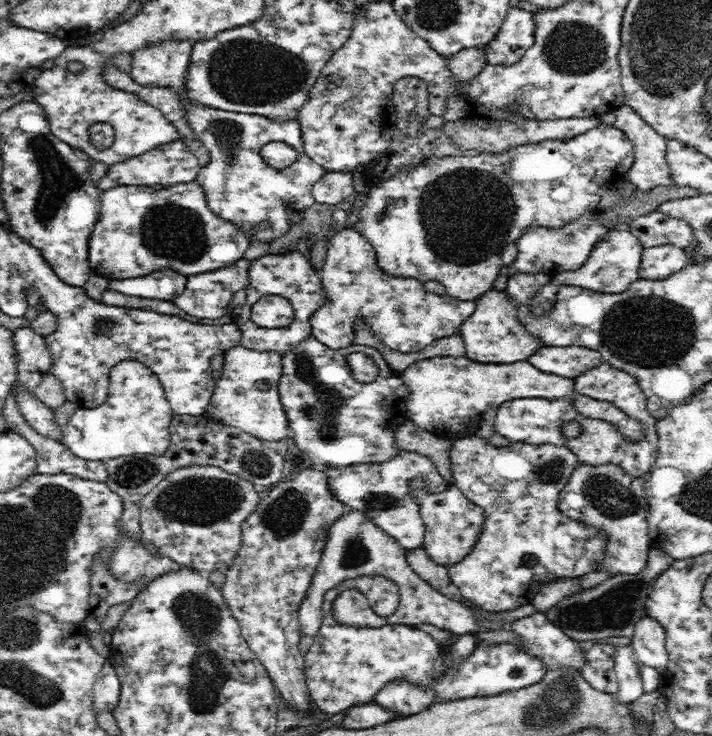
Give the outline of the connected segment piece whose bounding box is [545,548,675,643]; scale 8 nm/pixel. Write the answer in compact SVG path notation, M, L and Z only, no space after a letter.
M651 548L646 568L638 575L616 575L602 585L584 589L580 594L563 598L560 602L545 610L550 622L562 629L566 636L582 642L589 640L601 642L610 637L627 636L632 638L636 623L646 616L644 604L658 576L664 572L675 559L664 550Z

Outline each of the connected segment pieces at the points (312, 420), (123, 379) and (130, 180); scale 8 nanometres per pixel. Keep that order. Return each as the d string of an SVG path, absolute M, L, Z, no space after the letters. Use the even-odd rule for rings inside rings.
M311 334L298 346L284 352L281 370L278 395L286 411L288 427L297 447L312 458L314 469L324 471L328 466L381 463L399 454L394 434L409 420L409 390L401 379L400 371L390 369L378 349L354 343L334 349ZM353 352L362 352L374 360L378 368L376 380L363 383L354 379L346 359Z
M125 360L110 369L106 402L94 411L78 408L62 427L60 441L78 458L90 461L106 462L138 453L162 456L170 446L172 417L170 403L158 377L142 362Z
M182 138L174 140L174 142L166 142L160 146L156 146L144 154L127 158L125 161L118 162L113 166L109 166L107 176L119 185L134 186L160 186L167 187L178 183L187 183L196 181L198 172L201 170L200 163L196 155L184 144Z

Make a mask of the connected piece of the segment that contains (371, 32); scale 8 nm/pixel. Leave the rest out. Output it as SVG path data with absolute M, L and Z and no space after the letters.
M370 1L354 11L353 28L347 42L326 62L318 81L310 89L308 101L298 114L305 153L330 172L352 172L356 166L367 165L382 150L386 150L394 136L394 84L405 77L415 77L427 84L430 113L443 116L448 100L455 89L454 77L448 69L450 58L440 55L426 39L414 31L397 15L390 1Z

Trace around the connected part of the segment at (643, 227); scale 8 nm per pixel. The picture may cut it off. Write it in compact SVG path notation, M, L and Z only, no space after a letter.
M658 210L636 217L628 228L644 248L674 245L684 249L693 239L692 229L686 221Z

